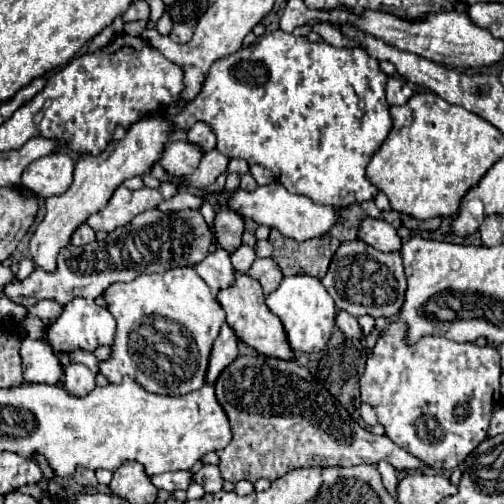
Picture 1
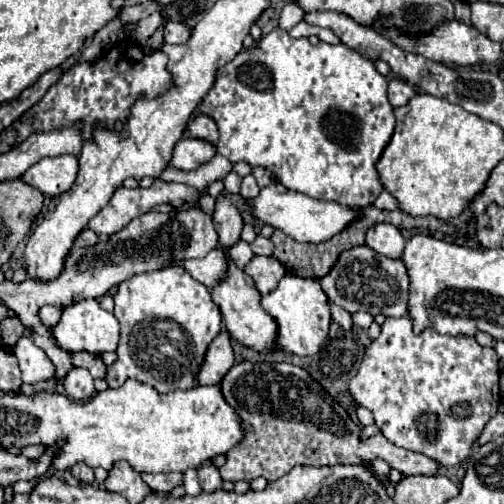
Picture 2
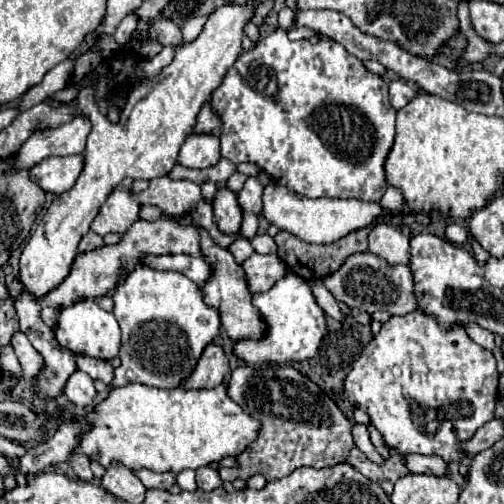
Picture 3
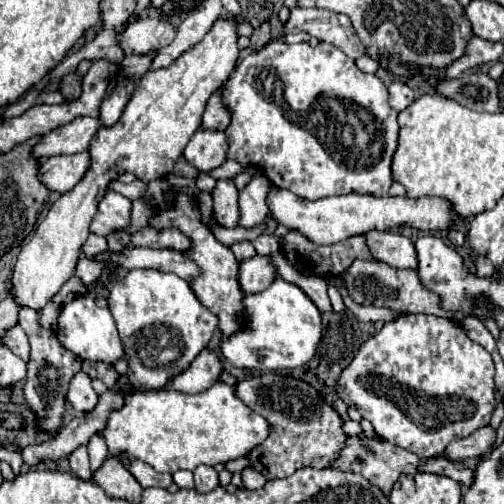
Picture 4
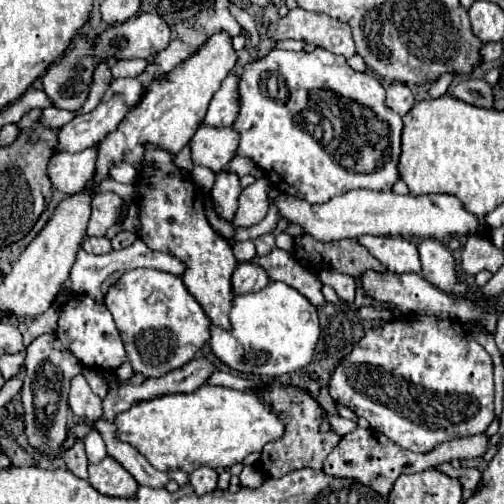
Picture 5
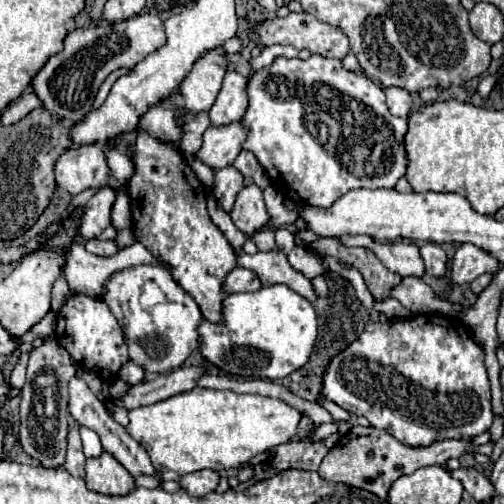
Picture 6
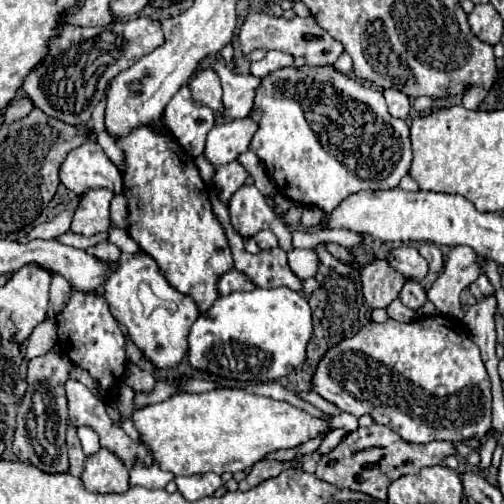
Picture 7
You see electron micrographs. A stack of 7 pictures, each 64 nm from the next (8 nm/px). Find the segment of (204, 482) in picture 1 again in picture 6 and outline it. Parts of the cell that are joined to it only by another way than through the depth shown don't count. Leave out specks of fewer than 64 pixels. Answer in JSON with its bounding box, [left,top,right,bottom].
[180,470,220,496]

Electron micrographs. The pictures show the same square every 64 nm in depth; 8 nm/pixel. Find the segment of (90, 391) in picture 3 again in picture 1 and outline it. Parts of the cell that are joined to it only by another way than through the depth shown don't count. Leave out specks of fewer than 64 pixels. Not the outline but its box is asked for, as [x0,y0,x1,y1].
[64,364,96,396]

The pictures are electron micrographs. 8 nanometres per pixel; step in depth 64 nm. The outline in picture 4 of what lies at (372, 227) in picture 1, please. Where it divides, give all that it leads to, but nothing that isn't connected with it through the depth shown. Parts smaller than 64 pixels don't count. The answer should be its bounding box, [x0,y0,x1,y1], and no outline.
[366,230,416,270]

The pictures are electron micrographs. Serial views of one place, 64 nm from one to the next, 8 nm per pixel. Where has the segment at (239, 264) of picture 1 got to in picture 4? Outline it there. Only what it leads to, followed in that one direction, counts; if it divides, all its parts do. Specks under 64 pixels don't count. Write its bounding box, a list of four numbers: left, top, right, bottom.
[230,242,256,262]

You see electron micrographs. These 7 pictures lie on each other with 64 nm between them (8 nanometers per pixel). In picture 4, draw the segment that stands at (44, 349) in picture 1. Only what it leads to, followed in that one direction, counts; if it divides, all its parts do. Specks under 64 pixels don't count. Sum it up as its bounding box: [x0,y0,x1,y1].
[2,326,30,362]

